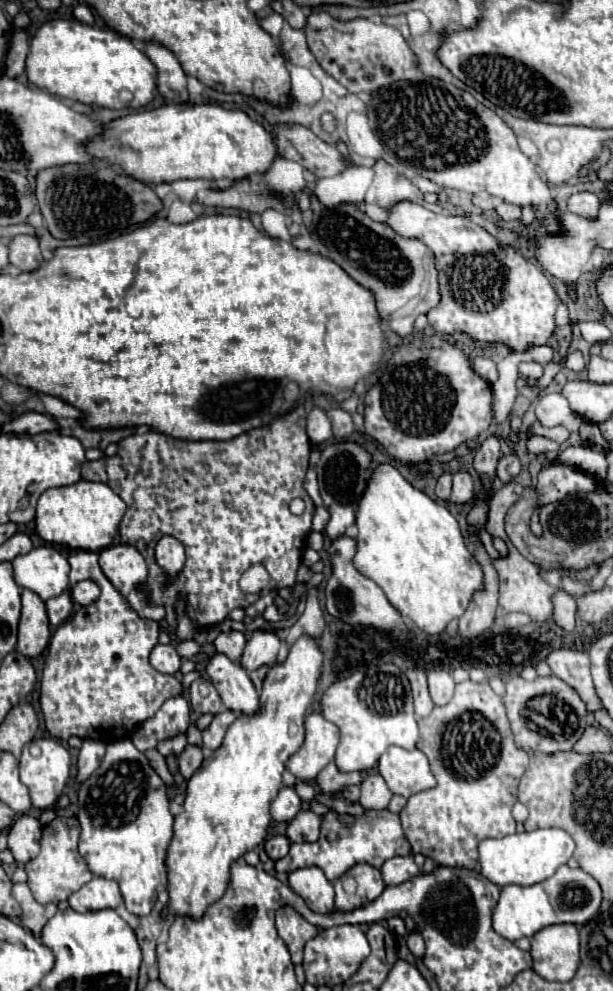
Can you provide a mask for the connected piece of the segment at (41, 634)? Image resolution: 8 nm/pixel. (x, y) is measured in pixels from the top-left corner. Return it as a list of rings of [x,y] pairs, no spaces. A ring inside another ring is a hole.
[[[24,588],[16,650],[28,658],[36,658],[47,649],[50,639],[51,628],[44,600],[36,592]]]

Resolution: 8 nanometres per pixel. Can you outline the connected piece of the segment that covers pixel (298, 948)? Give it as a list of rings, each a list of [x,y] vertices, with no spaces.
[[[282,906],[276,910],[276,930],[280,938],[286,942],[294,964],[302,962],[304,944],[318,932],[318,928],[304,920],[292,906]]]

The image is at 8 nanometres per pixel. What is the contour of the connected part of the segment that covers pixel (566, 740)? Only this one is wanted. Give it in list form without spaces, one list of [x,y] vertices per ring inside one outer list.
[[[512,676],[506,680],[502,700],[516,744],[528,752],[538,750],[544,754],[554,754],[560,750],[572,750],[574,742],[578,742],[588,726],[586,702],[558,676],[538,676],[532,682],[526,682],[520,676]]]

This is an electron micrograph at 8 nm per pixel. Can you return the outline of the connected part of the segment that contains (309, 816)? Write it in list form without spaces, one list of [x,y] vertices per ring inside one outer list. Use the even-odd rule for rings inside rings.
[[[298,812],[286,828],[286,838],[290,842],[316,842],[320,834],[320,822],[322,818],[314,812]]]

